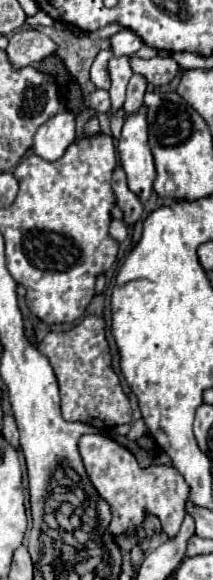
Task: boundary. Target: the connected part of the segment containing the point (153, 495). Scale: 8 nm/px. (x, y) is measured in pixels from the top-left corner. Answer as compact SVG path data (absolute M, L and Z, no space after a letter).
M105 434L83 436L79 440L79 452L93 486L111 506L113 520L109 530L113 534L135 530L143 522L145 514L155 514L169 538L179 532L185 518L185 500L189 500L189 486L181 480L181 474L173 466L149 466L149 470L143 470L127 448Z

